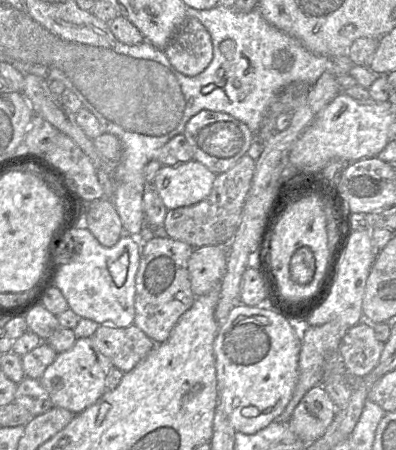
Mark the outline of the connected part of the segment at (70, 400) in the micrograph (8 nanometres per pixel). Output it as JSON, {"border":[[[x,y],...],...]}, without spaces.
{"border":[[[83,337],[78,338],[69,350],[58,353],[38,380],[47,390],[54,407],[78,414],[104,394],[105,380],[113,367],[112,361],[94,346],[92,338]]]}

